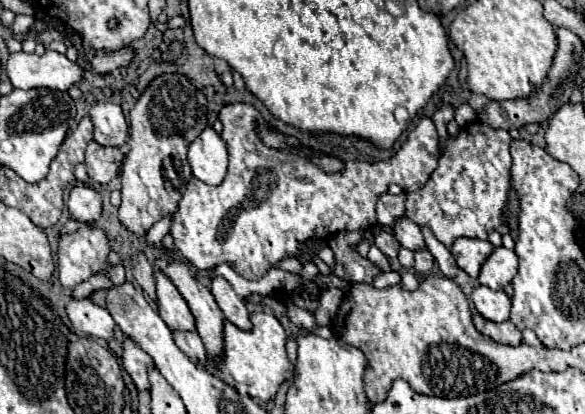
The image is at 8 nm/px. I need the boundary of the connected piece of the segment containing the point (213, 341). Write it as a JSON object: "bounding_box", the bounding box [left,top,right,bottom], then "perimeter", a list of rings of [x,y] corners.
{"bounding_box":[162,258,224,356],"perimeter":[[[170,258],[162,272],[172,280],[182,298],[188,302],[188,308],[196,318],[196,332],[200,334],[208,354],[218,356],[222,352],[224,314],[218,308],[212,292],[196,280],[192,266],[184,260]]]}

